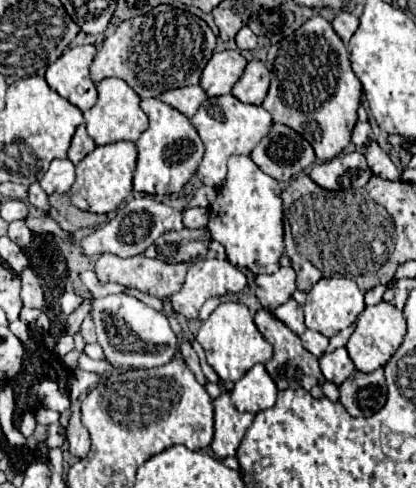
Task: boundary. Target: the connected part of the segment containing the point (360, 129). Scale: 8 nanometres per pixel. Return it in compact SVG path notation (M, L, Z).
M357 122L355 128L353 128L353 136L351 136L353 144L357 148L361 148L361 146L365 146L365 142L369 138L371 138L371 126L369 126L369 122Z

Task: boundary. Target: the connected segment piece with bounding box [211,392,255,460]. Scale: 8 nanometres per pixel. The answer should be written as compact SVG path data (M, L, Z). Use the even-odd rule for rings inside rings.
M223 392L219 398L213 400L215 404L215 436L211 442L211 450L215 452L217 458L227 458L235 456L237 448L247 432L247 428L253 424L255 414L251 412L239 412L231 396Z

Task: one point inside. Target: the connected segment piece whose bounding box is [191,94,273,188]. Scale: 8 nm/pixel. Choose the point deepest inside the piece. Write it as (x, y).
(226, 126)

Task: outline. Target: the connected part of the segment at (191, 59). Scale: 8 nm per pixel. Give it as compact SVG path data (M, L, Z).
M161 4L149 16L125 20L113 36L103 40L93 64L91 80L97 84L103 78L125 80L141 98L157 98L161 92L199 84L201 70L215 50L215 34L191 12Z

